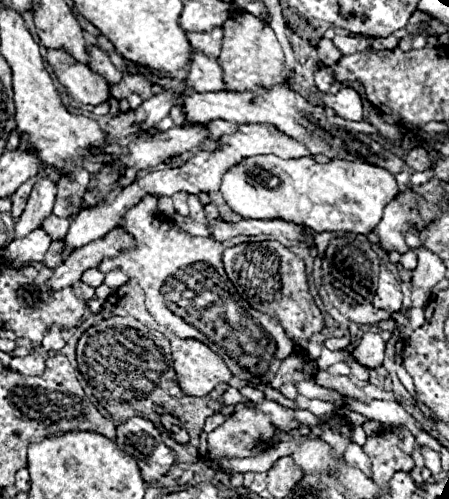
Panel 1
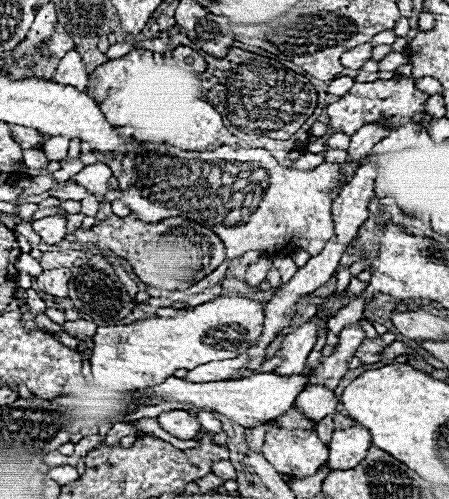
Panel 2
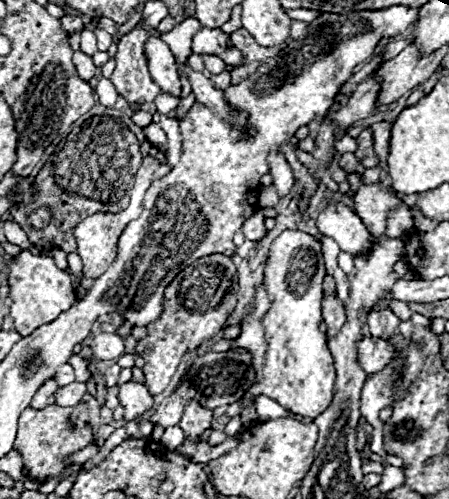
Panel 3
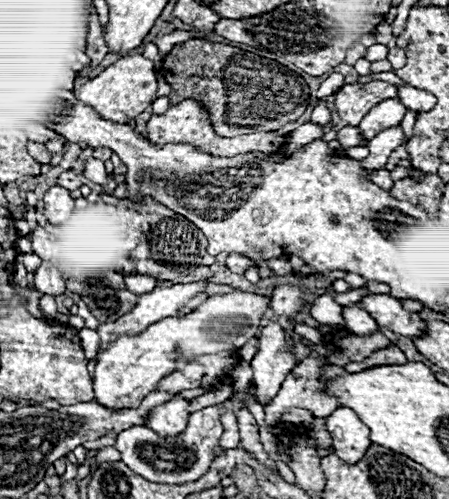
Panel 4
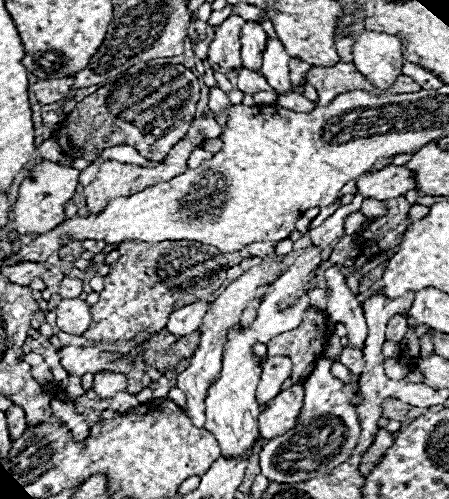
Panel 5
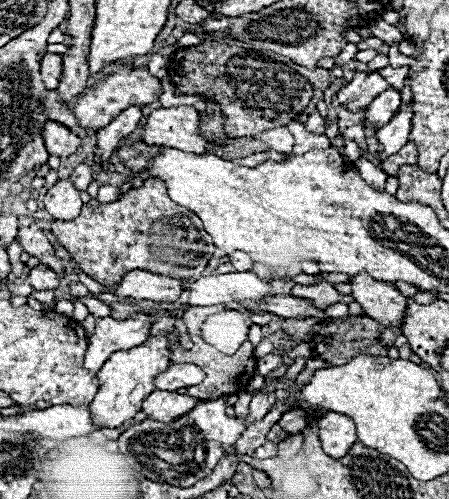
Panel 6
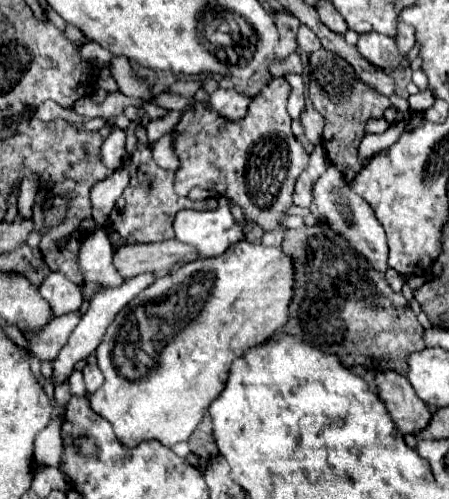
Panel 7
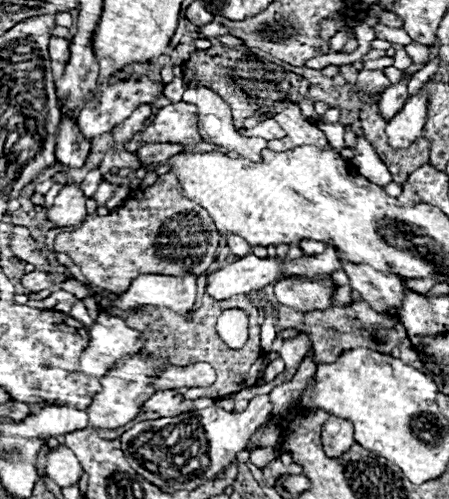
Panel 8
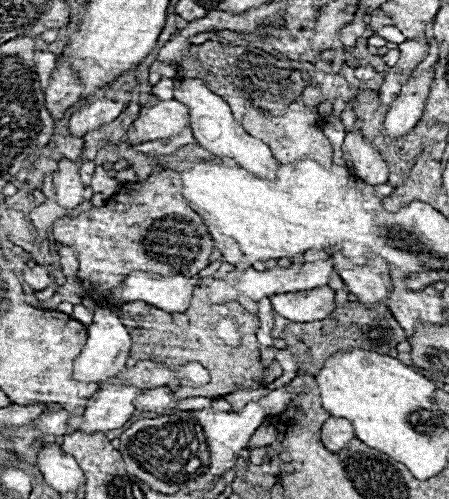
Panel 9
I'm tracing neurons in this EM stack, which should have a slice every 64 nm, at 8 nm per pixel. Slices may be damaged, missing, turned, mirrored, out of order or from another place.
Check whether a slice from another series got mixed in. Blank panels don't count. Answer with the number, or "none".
7

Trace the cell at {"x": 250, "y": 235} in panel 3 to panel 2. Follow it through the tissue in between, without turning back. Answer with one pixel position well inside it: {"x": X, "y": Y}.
{"x": 257, "y": 272}

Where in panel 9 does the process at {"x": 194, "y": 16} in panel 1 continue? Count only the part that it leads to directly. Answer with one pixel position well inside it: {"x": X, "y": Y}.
{"x": 335, "y": 433}

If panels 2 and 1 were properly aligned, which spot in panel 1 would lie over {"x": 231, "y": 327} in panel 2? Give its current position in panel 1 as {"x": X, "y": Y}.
{"x": 250, "y": 183}

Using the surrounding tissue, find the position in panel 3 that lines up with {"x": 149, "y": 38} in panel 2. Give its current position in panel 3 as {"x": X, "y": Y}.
{"x": 8, "y": 252}

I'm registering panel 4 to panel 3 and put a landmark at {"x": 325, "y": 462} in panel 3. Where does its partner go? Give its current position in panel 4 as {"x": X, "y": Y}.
{"x": 59, "y": 418}

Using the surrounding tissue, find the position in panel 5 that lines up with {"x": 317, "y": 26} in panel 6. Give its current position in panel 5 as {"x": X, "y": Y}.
{"x": 154, "y": 15}

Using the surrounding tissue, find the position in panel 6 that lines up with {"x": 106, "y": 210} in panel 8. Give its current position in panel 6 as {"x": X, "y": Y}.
{"x": 100, "y": 201}

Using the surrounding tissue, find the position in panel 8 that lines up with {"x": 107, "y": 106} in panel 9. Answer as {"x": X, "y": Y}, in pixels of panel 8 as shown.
{"x": 118, "y": 105}

